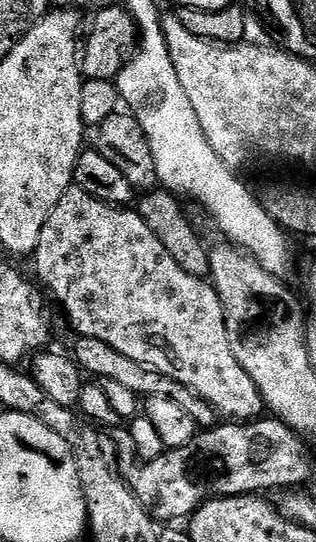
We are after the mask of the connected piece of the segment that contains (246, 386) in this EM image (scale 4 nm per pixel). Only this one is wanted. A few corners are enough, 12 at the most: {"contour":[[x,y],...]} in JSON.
{"contour":[[78,187],[34,253],[77,337],[265,411],[222,302],[139,211]]}

